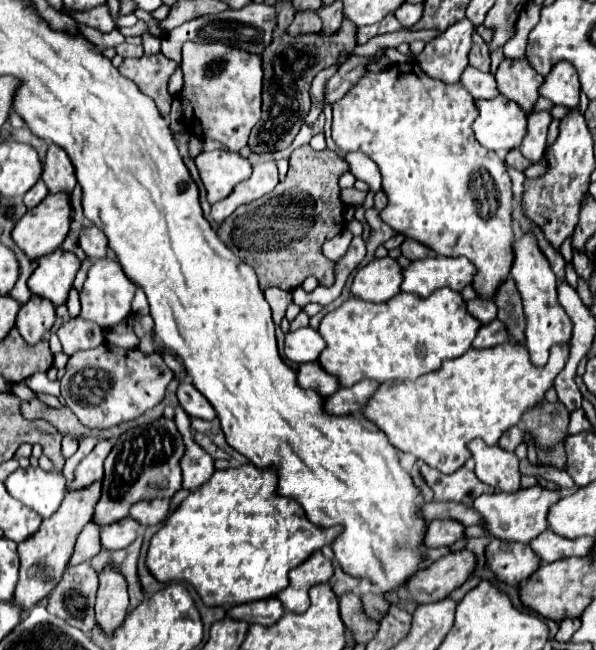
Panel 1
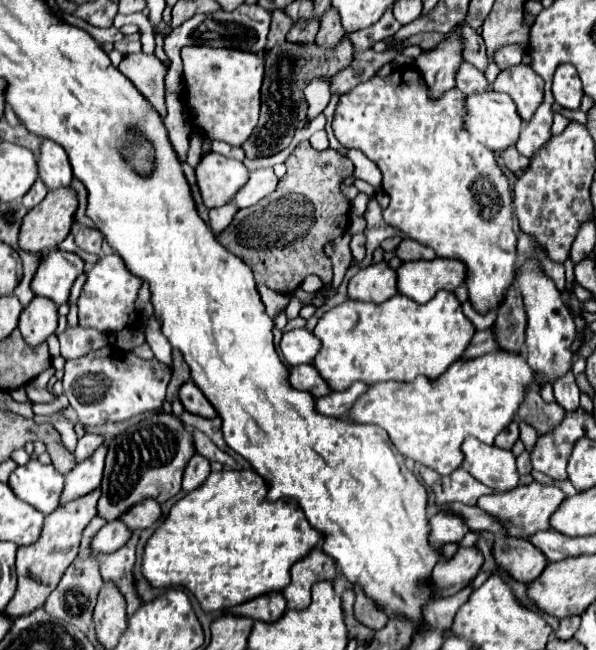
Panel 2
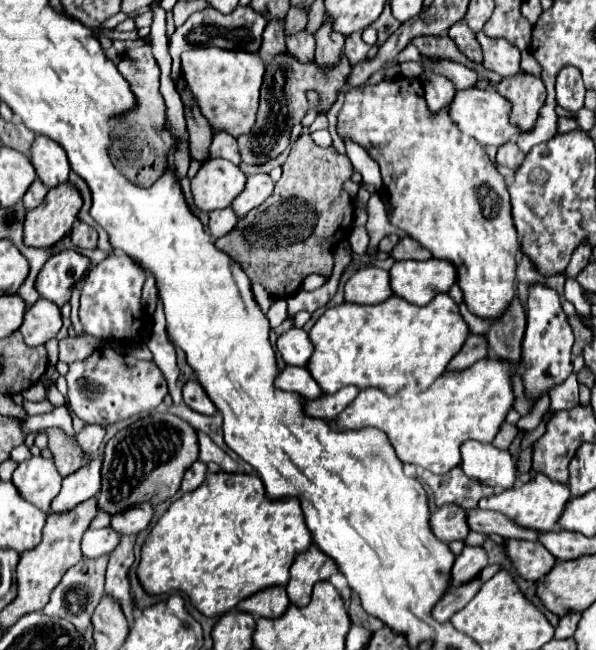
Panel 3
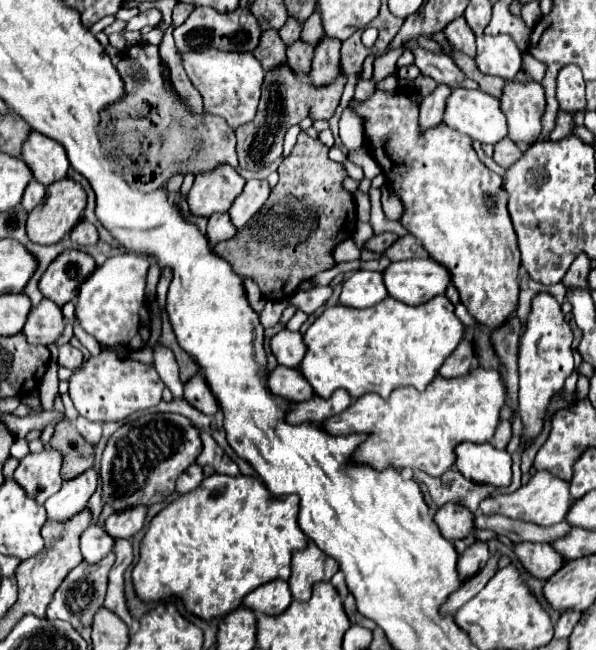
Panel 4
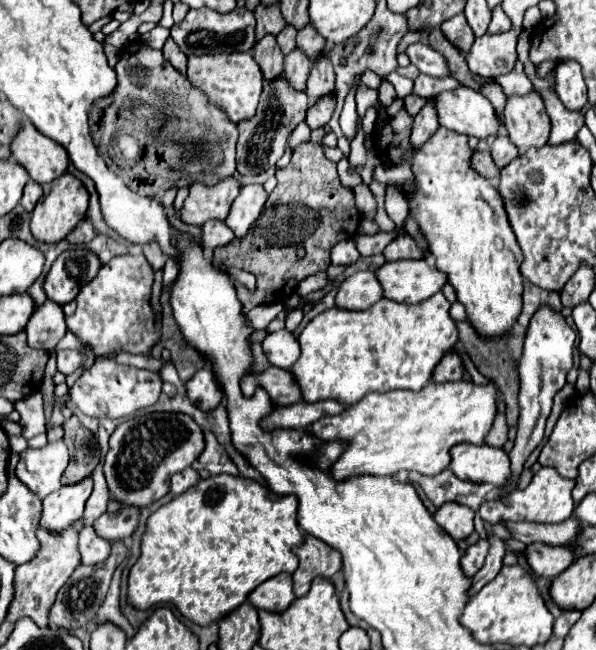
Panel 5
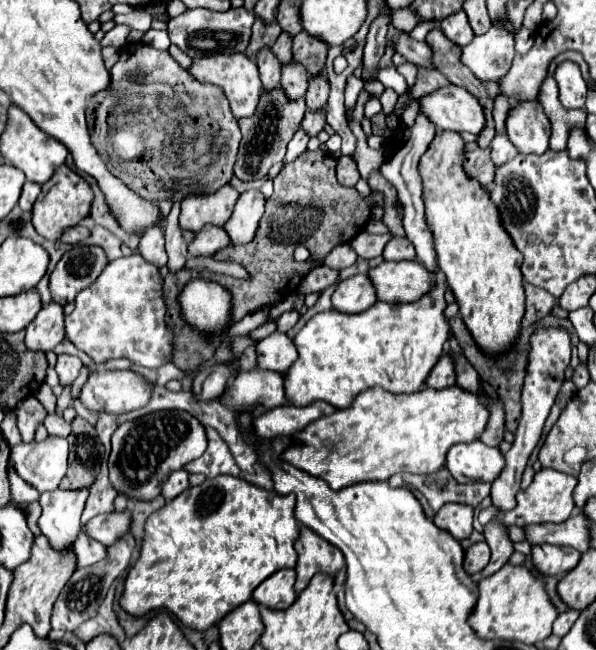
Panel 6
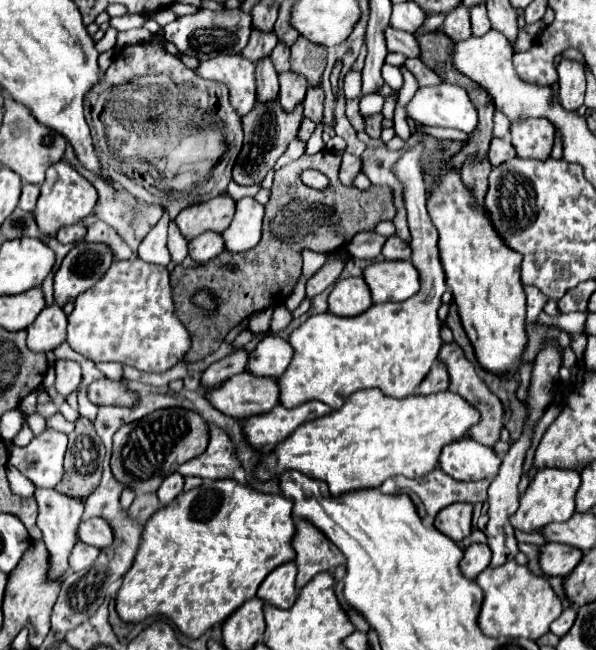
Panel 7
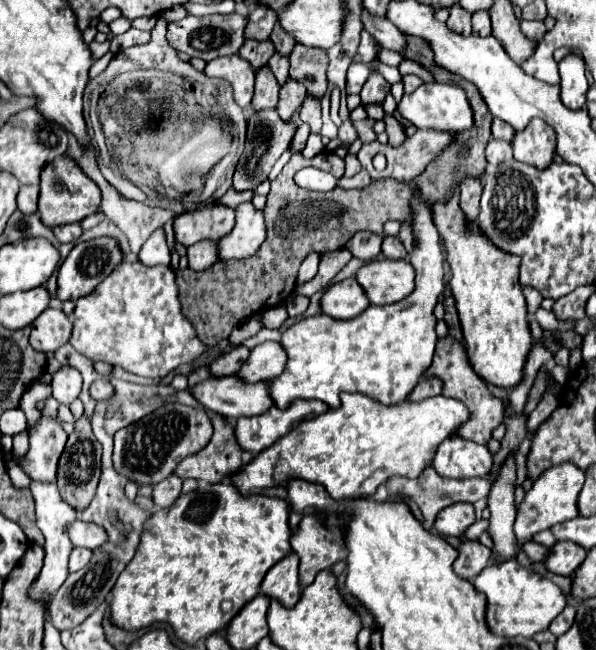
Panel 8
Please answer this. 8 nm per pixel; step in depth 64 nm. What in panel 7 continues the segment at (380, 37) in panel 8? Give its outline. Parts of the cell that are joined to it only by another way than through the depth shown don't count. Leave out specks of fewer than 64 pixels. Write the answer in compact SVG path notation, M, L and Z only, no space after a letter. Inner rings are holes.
M388 26L384 30L384 38L386 38L386 48L390 52L400 52L406 58L416 58L416 40L412 34L400 32L400 30Z

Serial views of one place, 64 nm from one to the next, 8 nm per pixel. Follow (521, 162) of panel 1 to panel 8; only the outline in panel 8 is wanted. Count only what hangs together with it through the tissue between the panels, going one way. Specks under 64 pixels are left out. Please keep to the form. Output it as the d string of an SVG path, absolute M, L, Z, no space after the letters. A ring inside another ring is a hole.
M490 140L488 146L486 146L486 160L488 164L500 164L504 160L510 160L512 158L512 146L504 140Z

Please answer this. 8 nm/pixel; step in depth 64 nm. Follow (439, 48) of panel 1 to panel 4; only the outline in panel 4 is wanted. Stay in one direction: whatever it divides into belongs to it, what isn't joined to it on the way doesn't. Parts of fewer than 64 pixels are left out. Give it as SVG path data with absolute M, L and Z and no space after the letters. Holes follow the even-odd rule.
M440 84L436 88L436 92L428 94L422 104L420 104L420 118L418 118L418 124L420 124L420 132L428 130L428 128L434 128L442 122L442 112L444 112L444 100L448 98L448 92L450 88L446 84Z

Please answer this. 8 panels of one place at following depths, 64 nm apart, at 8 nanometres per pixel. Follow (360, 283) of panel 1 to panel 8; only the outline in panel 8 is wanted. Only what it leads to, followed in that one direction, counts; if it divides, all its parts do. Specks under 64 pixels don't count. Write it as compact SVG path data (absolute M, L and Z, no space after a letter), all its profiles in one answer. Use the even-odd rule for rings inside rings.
M348 278L330 286L320 300L322 312L336 320L350 320L362 314L368 306L368 298L364 296L360 284L356 284L356 278Z

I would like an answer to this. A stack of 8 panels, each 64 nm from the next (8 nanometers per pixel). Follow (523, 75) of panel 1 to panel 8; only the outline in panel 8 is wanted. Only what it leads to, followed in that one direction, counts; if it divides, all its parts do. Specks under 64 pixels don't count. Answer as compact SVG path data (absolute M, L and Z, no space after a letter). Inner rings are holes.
M532 120L524 132L518 132L512 142L514 158L534 168L548 168L554 158L556 136L542 120Z

